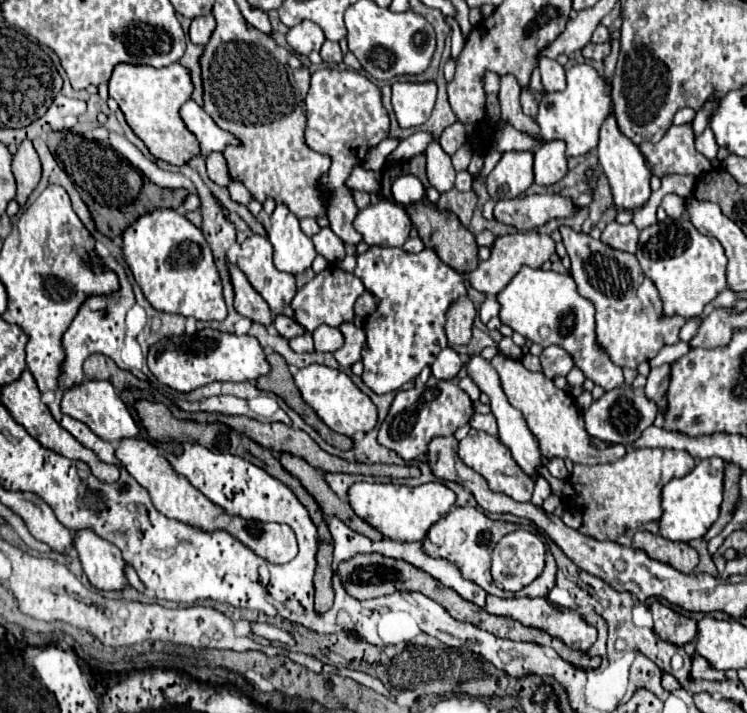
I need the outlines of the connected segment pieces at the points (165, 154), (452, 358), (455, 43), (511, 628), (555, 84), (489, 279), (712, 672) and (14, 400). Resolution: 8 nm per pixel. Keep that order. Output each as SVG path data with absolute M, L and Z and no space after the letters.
M179 62L165 68L119 64L109 80L109 96L117 100L129 126L145 142L149 152L155 158L177 166L187 164L195 156L201 156L201 148L195 134L187 130L185 122L179 116L179 110L191 98L191 92L191 72Z
M447 346L445 350L439 352L439 356L433 362L431 370L433 370L435 378L439 378L439 380L451 380L451 378L455 378L459 374L461 366L463 366L463 362L461 362L459 354L453 348Z
M445 16L447 24L451 27L452 35L451 35L451 56L456 59L460 54L463 46L465 44L465 39L462 36L460 27L455 20L455 18L451 16Z
M357 554L355 558L347 560L347 562L341 562L339 564L339 572L341 572L341 580L343 580L343 586L345 590L357 598L357 600L369 600L369 598L377 598L377 596L385 596L385 594L393 594L393 592L399 592L399 590L407 590L407 592L421 592L425 596L429 596L431 600L439 602L453 618L457 620L463 620L463 622L471 622L499 638L509 638L509 640L519 640L519 642L533 642L533 644L543 644L543 646L551 646L561 658L565 658L565 662L569 662L571 666L577 666L579 670L593 670L593 668L599 668L601 664L601 658L599 656L589 656L589 654L583 654L583 652L575 652L571 650L569 646L565 646L559 638L553 638L549 636L547 632L543 630L537 630L537 628L527 628L523 626L521 622L513 620L513 618L503 618L503 616L495 616L495 614L489 614L487 610L475 606L473 602L461 598L455 590L443 586L439 580L435 580L431 574L415 568L413 564L405 562L405 560L395 560L395 558L387 558L387 556L381 556L381 554Z
M543 56L539 62L539 70L541 70L541 80L543 80L545 92L565 90L565 70L557 60Z
M515 232L515 234L507 234L495 240L493 244L493 254L487 262L479 262L477 270L469 272L467 280L469 284L479 290L481 294L489 296L489 294L499 294L509 280L519 272L521 266L531 266L531 268L539 268L543 262L549 260L549 256L555 252L555 242L549 234L541 234L541 232Z
M699 654L693 656L693 666L691 666L691 674L697 680L725 680L725 672L709 666L709 662L705 662L705 658L701 658Z
M29 370L23 372L21 380L17 380L17 382L13 382L13 384L7 384L7 386L1 388L1 402L7 406L7 410L11 412L11 416L13 416L19 424L23 424L23 426L27 428L27 432L29 432L31 436L35 436L45 448L51 448L51 450L55 450L57 454L65 456L65 458L87 462L89 468L91 468L91 472L93 472L101 482L115 482L115 480L119 478L119 468L117 468L117 466L101 462L101 460L97 458L97 454L93 454L93 450L81 446L81 442L77 442L77 440L51 416L49 408L41 402L41 392L39 392L37 382L35 382L35 378L33 378L33 374L31 374Z

